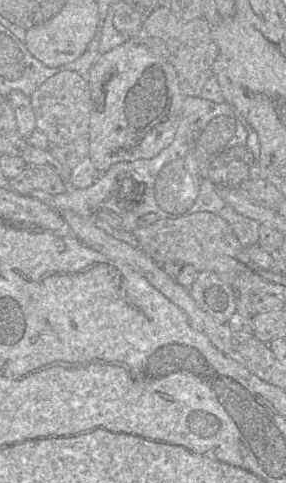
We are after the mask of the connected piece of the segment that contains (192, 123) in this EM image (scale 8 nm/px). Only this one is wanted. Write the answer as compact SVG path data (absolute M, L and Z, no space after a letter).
M201 96L185 97L173 141L154 158L114 164L87 188L68 188L60 195L35 189L29 196L58 212L71 211L93 221L97 212L111 211L122 219L127 232L133 232L138 219L148 213L169 219L196 212L218 213L226 202L218 195L217 186L209 177L209 167L229 148L246 146L247 137L246 127L227 102L214 103Z

